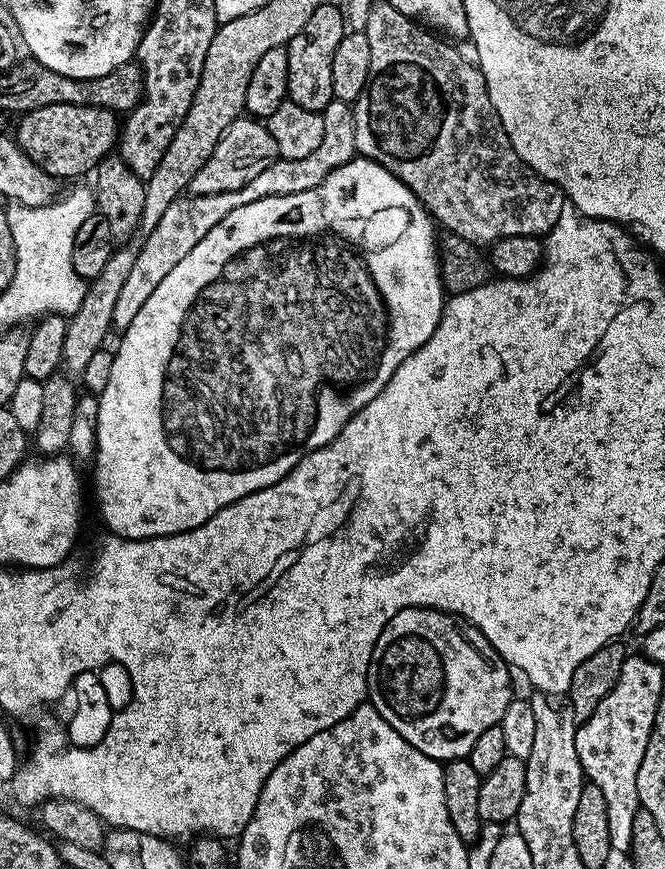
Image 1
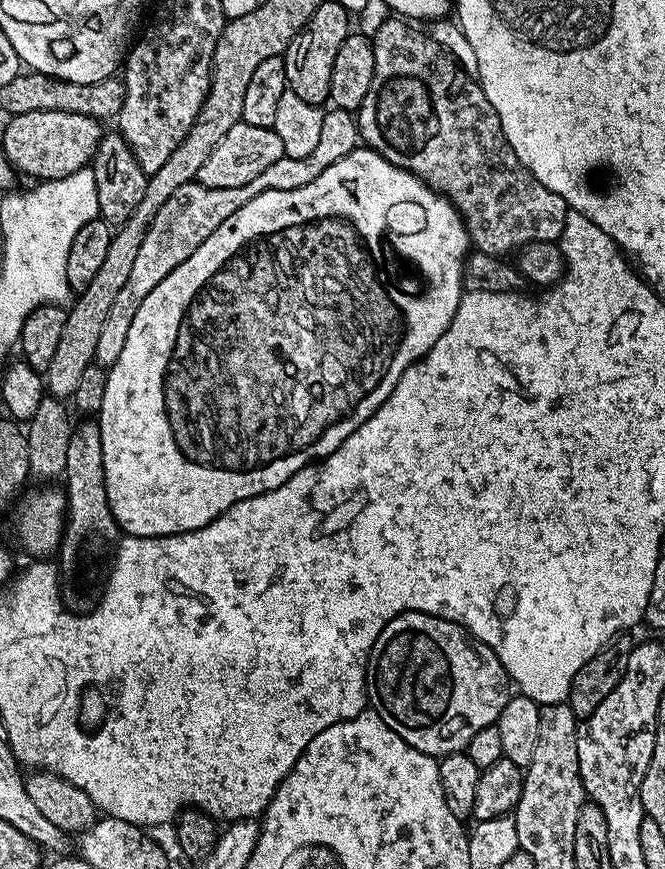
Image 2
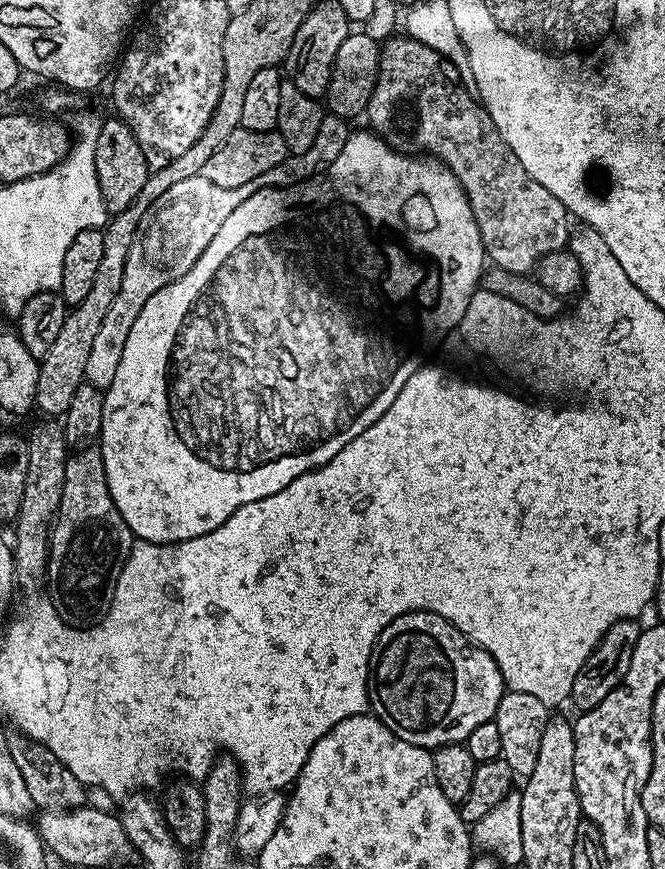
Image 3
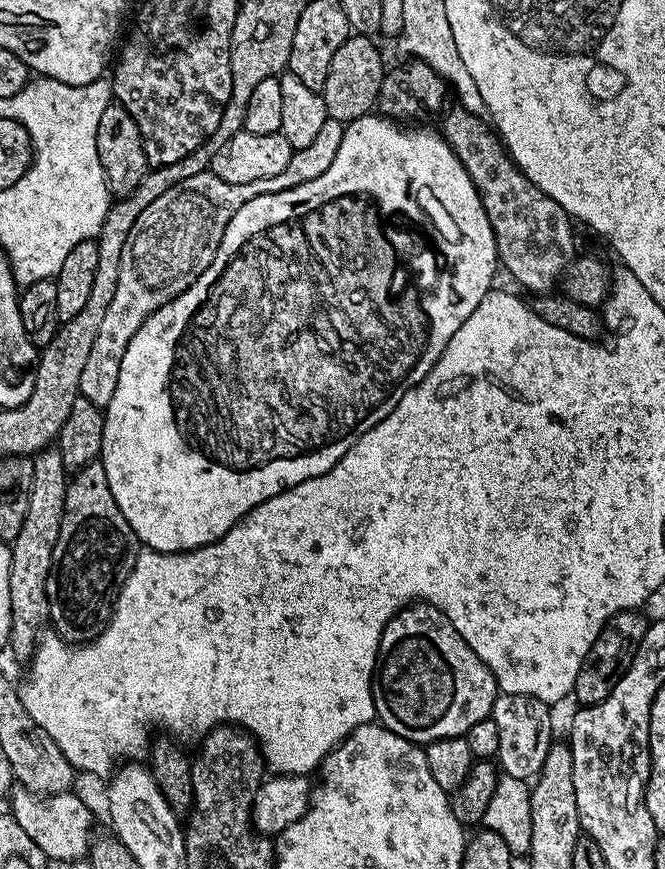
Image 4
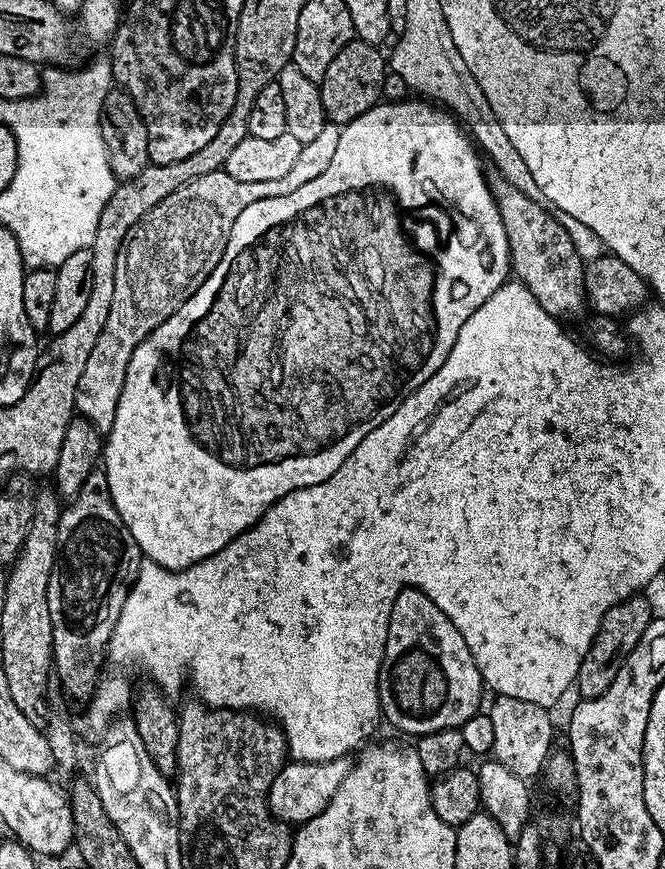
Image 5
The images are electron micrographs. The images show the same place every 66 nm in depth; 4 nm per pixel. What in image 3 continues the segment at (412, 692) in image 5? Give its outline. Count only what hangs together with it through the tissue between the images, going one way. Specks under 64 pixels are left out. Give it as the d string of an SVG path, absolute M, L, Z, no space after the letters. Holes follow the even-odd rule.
M407 612L398 618L394 618L394 622L390 622L390 626L386 626L386 630L382 630L382 634L376 640L376 645L372 651L372 662L368 665L368 703L371 715L377 716L385 726L394 730L394 734L398 734L398 738L402 738L414 746L422 746L429 750L435 750L447 744L464 743L464 739L476 727L482 726L482 722L495 717L498 702L503 698L505 691L504 679L490 653L466 639L453 624L446 622L446 618L442 618L433 612Z

